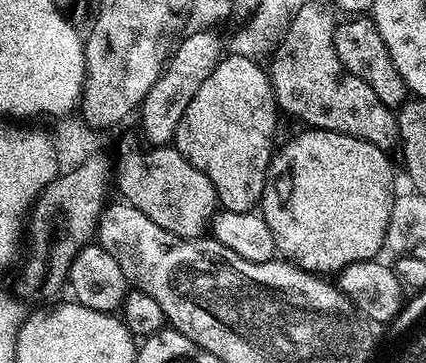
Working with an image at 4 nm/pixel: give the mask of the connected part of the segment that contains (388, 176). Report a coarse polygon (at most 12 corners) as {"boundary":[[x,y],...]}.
{"boundary":[[306,128],[269,159],[276,252],[337,275],[385,249],[390,154]]}

